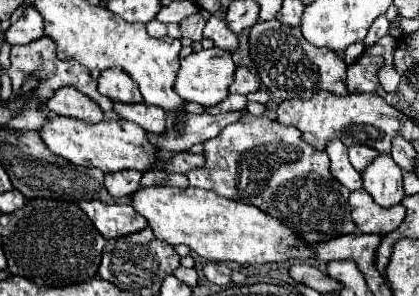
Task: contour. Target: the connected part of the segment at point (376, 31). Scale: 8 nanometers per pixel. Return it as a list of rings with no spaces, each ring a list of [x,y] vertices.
[[[376,18],[374,24],[372,24],[372,28],[368,30],[368,36],[364,38],[366,46],[372,46],[372,44],[376,44],[382,36],[386,36],[386,34],[388,34],[388,28],[390,28],[390,22],[388,22],[386,18]]]

